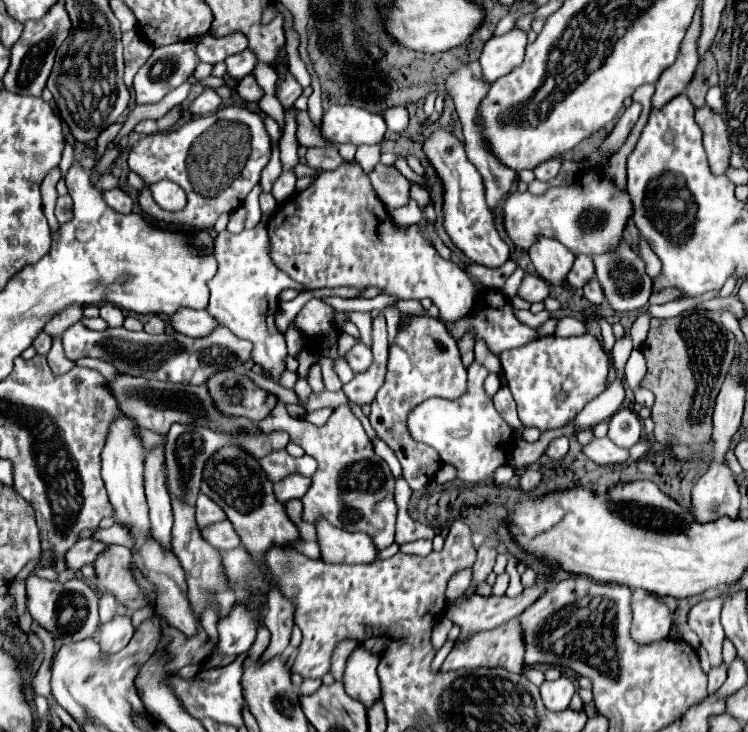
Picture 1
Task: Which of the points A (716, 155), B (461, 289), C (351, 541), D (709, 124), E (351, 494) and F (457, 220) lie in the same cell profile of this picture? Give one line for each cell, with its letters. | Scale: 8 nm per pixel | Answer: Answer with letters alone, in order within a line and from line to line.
A D
B
C
E
F

